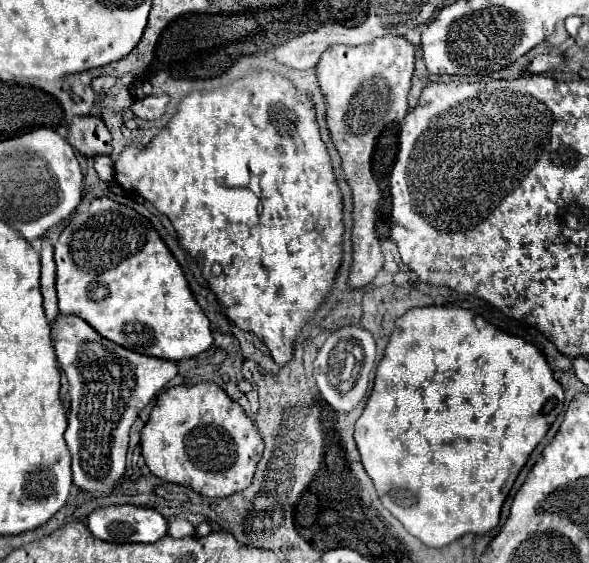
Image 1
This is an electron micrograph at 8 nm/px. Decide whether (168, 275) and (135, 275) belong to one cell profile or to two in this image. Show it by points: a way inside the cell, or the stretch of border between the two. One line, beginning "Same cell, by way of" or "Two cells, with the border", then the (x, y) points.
Same cell, by way of (152, 269)

